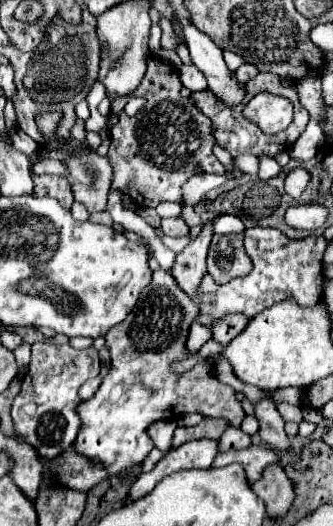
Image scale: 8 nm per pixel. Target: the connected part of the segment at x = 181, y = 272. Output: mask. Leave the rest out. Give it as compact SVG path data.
M212 221L206 223L202 227L202 233L196 237L196 241L192 241L182 253L176 255L172 271L170 271L178 287L182 287L182 291L186 291L186 295L190 295L192 299L196 297L200 281L206 273L206 253L212 239L210 235L212 225L214 225Z

